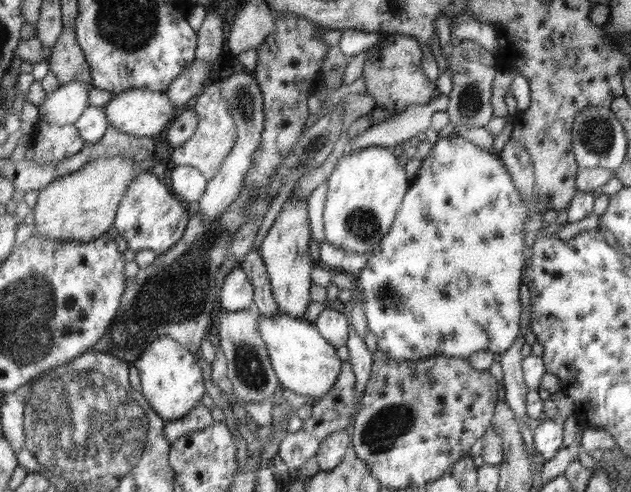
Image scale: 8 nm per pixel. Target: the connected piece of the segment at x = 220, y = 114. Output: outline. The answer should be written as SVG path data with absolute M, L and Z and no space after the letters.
M220 80L206 84L205 90L198 95L194 110L199 120L196 132L188 142L170 152L170 160L175 166L191 166L198 169L210 181L221 170L222 163L228 158L229 152L233 150L238 136L237 123L229 111L229 104L222 96Z

